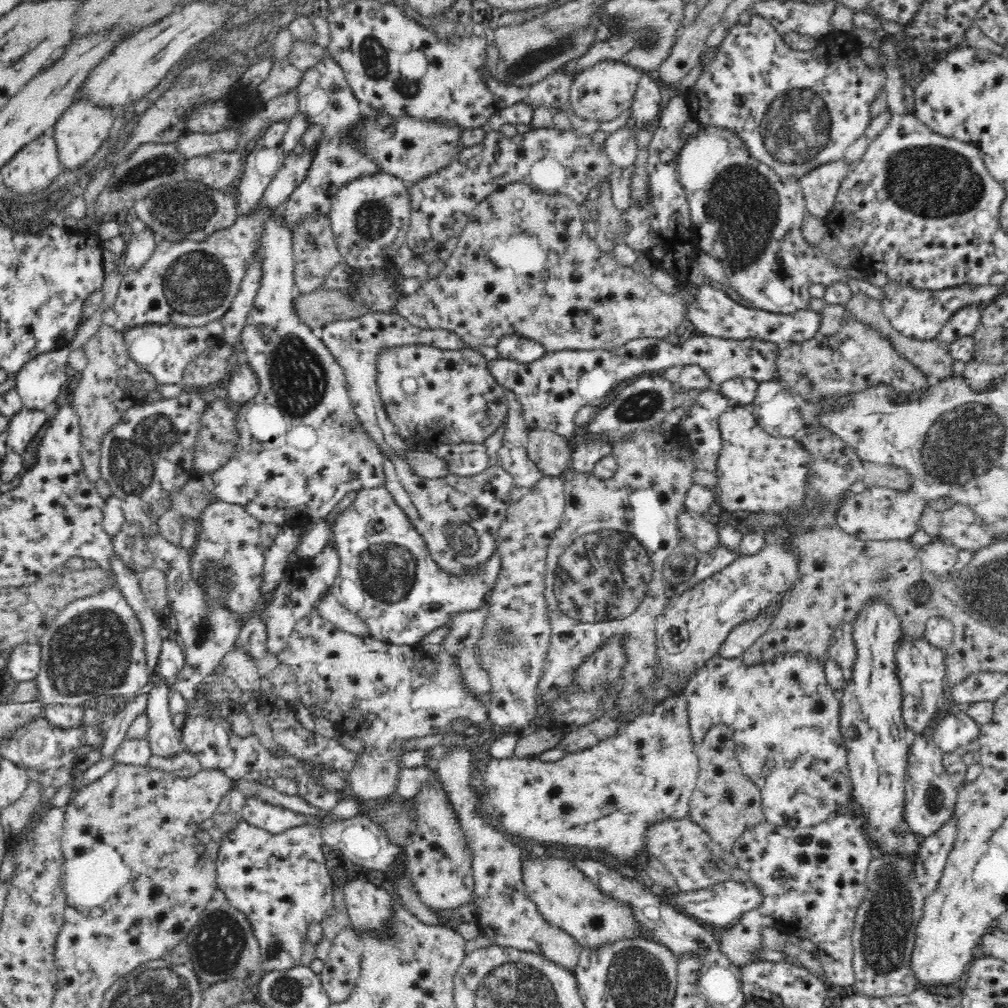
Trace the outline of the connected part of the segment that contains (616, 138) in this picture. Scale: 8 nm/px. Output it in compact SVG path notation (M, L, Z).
M624 126L606 135L604 149L615 168L629 168L635 164L639 149L636 133Z

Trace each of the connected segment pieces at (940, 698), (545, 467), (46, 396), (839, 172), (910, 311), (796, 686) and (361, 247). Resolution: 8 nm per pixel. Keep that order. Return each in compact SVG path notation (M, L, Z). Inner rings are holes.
M922 635L916 639L906 636L896 649L895 661L903 690L902 718L905 725L918 735L928 734L936 712L947 705L944 701L945 652L931 646Z
M530 429L526 450L545 477L561 476L570 467L569 441L555 432Z
M68 346L36 356L14 376L14 388L24 407L49 410L56 398L71 386L66 377Z
M841 159L818 166L802 177L799 185L807 212L814 217L826 218L834 206L840 182L849 171L850 165Z
M969 284L943 288L942 290L918 289L912 286L904 286L900 292L892 294L890 300L882 298L880 306L883 314L888 318L896 333L920 340L932 340L937 338L944 323L957 311L964 309L968 304L981 305L974 296L974 287Z
M717 653L686 682L680 694L686 697L688 731L694 746L703 741L710 728L716 725L730 728L740 768L758 786L762 794L764 816L768 822L790 828L806 828L824 822L840 806L846 806L848 802L851 805L850 794L853 793L853 787L849 779L847 750L839 731L843 691L832 690L825 677L823 661L819 658L787 653L762 663L746 665L738 658L727 659Z
M386 173L362 176L343 184L326 214L331 222L341 261L363 270L391 265L394 254L405 243L411 225L409 198L408 184Z

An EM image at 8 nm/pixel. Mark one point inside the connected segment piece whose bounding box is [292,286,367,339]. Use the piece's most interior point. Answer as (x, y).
(316, 309)

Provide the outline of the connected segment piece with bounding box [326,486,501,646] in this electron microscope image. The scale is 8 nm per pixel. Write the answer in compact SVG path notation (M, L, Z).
M384 486L362 489L356 492L356 499L332 526L332 533L326 548L336 549L340 559L339 574L331 586L330 594L346 608L356 613L369 630L369 637L386 645L415 645L424 636L448 622L452 614L470 612L482 606L496 583L501 561L498 552L494 553L480 570L464 576L449 576L432 561L422 536L416 532L402 509L396 505L392 493Z

